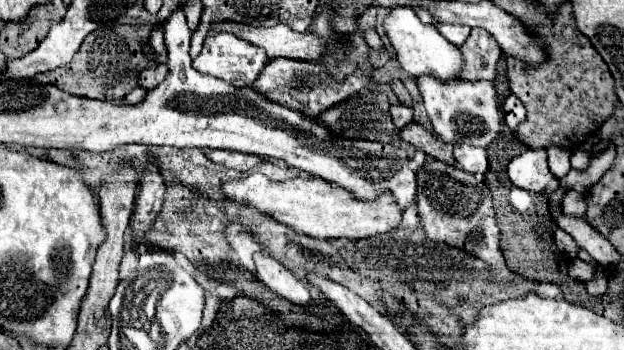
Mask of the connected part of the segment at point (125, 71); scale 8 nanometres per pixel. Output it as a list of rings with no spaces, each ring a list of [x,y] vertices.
[[[134,25],[96,29],[84,39],[80,51],[74,55],[74,61],[70,61],[70,65],[48,71],[46,75],[52,85],[76,97],[106,99],[106,101],[124,99],[138,83],[138,75],[134,73],[140,73],[142,69],[152,65],[152,61],[142,53],[142,39],[146,37],[148,37],[148,29],[134,27]]]

